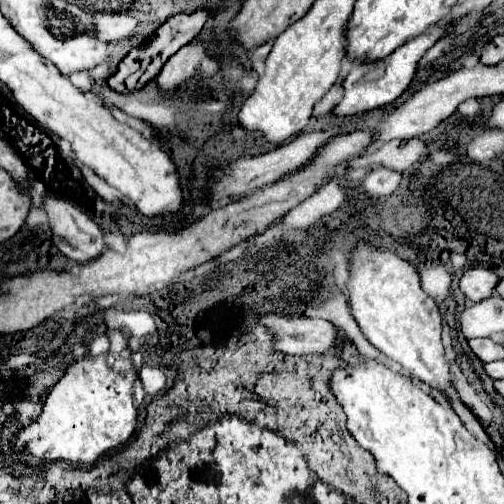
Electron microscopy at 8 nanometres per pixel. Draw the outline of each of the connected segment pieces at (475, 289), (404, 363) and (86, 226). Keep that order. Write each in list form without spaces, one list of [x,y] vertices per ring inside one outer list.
[[[471,267],[461,275],[459,289],[463,291],[465,299],[481,301],[493,293],[497,281],[499,281],[499,277],[493,271],[483,269],[483,267]]]
[[[359,241],[355,249],[351,251],[351,261],[349,261],[349,307],[351,315],[355,317],[359,329],[363,335],[391,361],[399,363],[403,369],[411,373],[413,379],[427,383],[431,389],[443,391],[447,385],[451,387],[451,373],[449,365],[445,361],[445,349],[441,343],[441,331],[443,331],[443,321],[437,303],[421,289],[421,281],[417,275],[417,269],[401,259],[395,251],[389,249],[379,249],[371,245],[369,241]]]
[[[47,197],[43,201],[43,209],[47,211],[49,221],[51,221],[53,243],[67,259],[71,259],[75,263],[89,263],[91,259],[101,257],[103,251],[107,251],[103,229],[89,215],[85,215],[81,209],[73,207],[69,201],[59,199],[59,197]]]

